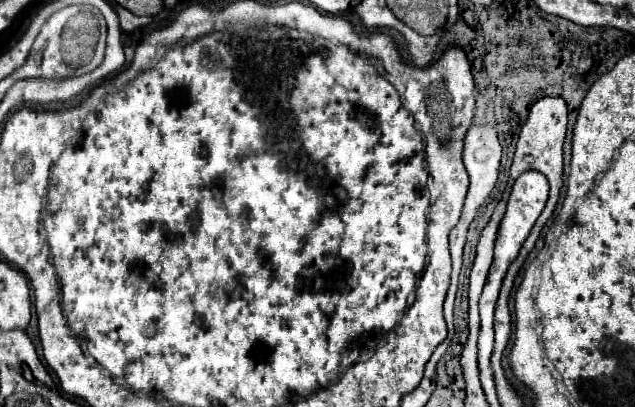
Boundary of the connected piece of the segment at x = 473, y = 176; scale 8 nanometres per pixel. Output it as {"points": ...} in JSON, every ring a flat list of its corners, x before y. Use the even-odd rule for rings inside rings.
{"points":[[472,125,468,129,468,135,466,135,466,145,464,145,464,165,466,165,466,171,468,171,468,177,470,177,470,189,468,189,468,195,466,195,466,201,464,201,464,209,462,209,462,215,460,215,460,221,458,225,450,231,450,255,452,255,452,275,450,275,450,289,448,289,448,295,446,295,446,301,444,301,444,317,446,317,446,323,448,323,448,331,452,333,452,309,454,309,454,297,456,297,456,289,458,289,458,273,460,273,460,265,462,265,462,249,464,249,464,243,466,243,466,233,470,229,470,223,474,221,474,217,478,215,478,209,488,201,494,185,496,185,496,179,498,179,498,167,500,167,500,155,502,155,502,147,500,147,500,141,498,141,498,135,496,135,496,129,484,125,484,127,478,127,478,125]]}

